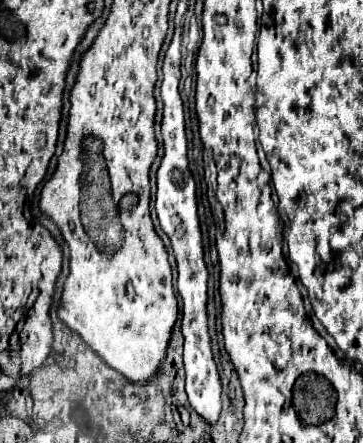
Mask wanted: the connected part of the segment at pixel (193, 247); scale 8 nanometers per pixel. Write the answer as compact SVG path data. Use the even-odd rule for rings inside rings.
M167 50L165 64L163 64L163 84L161 84L161 98L163 98L163 142L165 142L165 156L157 170L157 216L163 232L169 236L175 258L177 258L177 294L183 306L183 336L185 336L185 372L187 382L185 390L189 396L191 408L207 422L215 424L219 420L223 402L221 402L221 376L219 368L213 360L211 350L211 334L207 324L207 266L203 260L203 240L201 240L201 226L197 216L197 184L189 170L187 160L187 136L185 136L185 112L183 100L179 94L179 80L181 80L181 50Z

